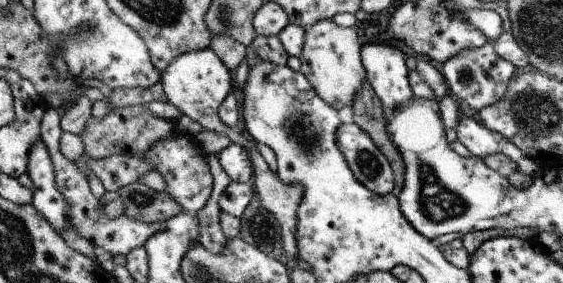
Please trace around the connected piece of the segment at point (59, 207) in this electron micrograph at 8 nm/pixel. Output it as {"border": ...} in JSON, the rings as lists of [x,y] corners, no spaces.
{"border":[[[38,140],[28,152],[25,174],[32,180],[32,205],[59,235],[62,230],[76,230],[72,223],[71,204],[56,182],[55,166],[47,148]]]}

